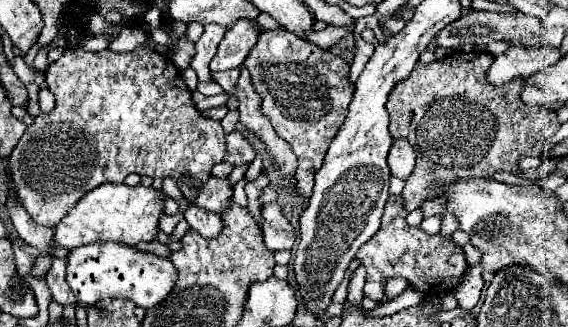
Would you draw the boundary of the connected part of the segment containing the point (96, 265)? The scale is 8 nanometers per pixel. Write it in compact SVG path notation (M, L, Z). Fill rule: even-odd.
M89 243L69 251L65 279L79 305L93 305L99 299L119 297L133 301L143 309L151 309L173 289L177 269L169 259L139 251L137 247L123 247L123 243Z

